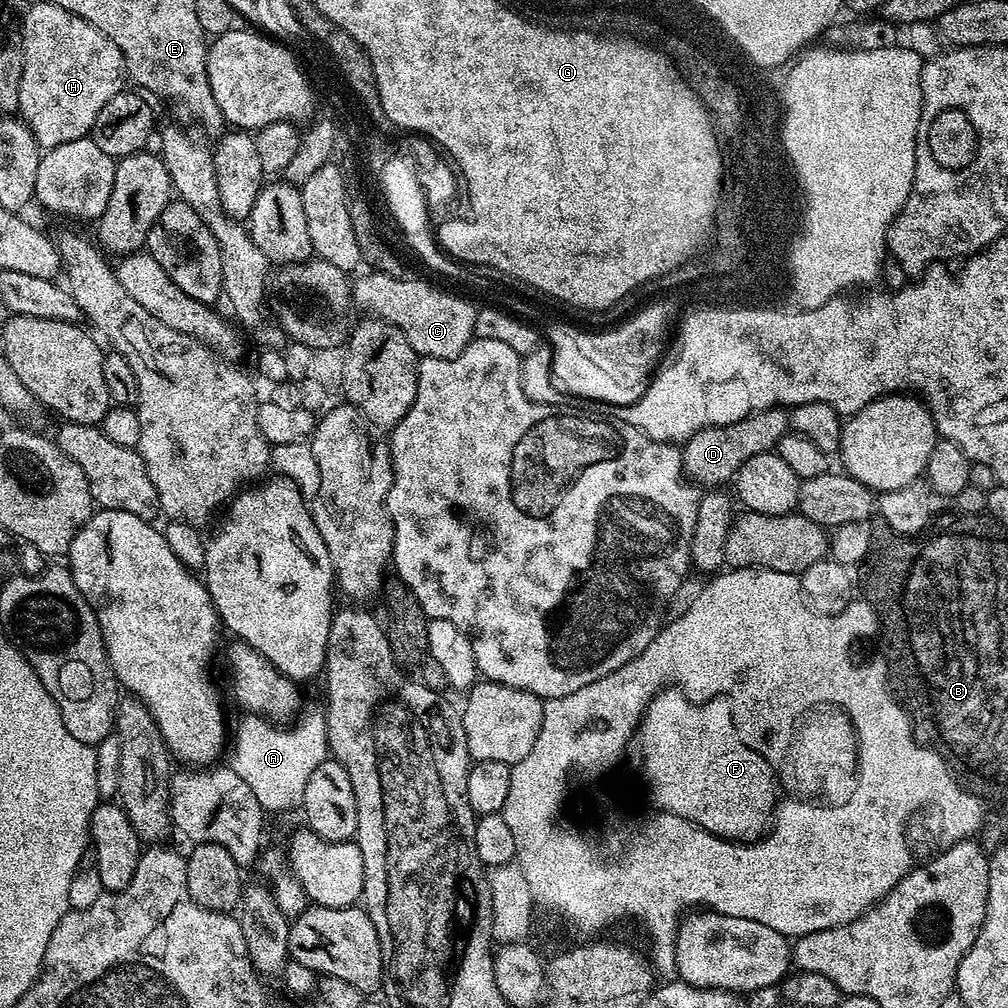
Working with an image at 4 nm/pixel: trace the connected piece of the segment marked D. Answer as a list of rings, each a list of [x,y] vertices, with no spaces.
[[[777,406],[742,418],[733,424],[725,424],[715,428],[703,428],[683,441],[680,457],[684,467],[684,475],[691,483],[703,486],[708,490],[716,490],[735,477],[737,470],[754,454],[762,454],[775,449],[776,443],[790,431],[790,412],[787,407]]]

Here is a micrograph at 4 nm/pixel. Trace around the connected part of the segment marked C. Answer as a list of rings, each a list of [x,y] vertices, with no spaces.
[[[373,270],[365,273],[352,284],[352,304],[369,308],[375,319],[398,326],[421,357],[454,358],[474,339],[477,305],[424,280],[399,280],[399,275]]]

